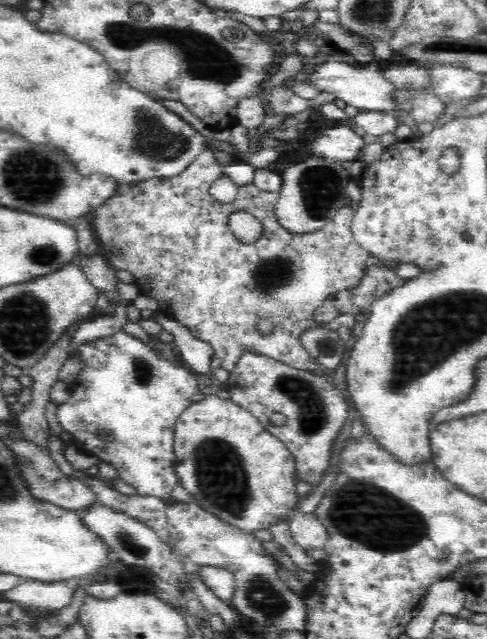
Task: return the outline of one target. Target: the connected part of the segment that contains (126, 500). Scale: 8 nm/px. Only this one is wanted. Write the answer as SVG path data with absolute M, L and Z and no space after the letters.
M96 479L83 480L90 488L97 492L98 504L120 512L142 525L158 533L167 528L165 508L168 501L154 496L124 496L110 489L103 481Z

